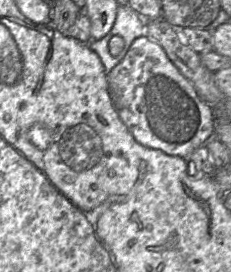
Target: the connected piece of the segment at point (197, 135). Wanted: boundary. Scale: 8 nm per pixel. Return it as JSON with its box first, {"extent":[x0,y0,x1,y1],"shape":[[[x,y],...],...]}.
{"extent":[107,36,215,158],"shape":[[[141,36],[132,42],[128,52],[126,53],[122,61],[107,74],[107,80],[109,85],[109,93],[113,101],[114,107],[117,110],[117,113],[121,121],[125,124],[125,126],[128,128],[134,139],[139,144],[151,149],[161,150],[167,155],[186,158],[194,150],[196,150],[201,146],[204,146],[210,139],[214,137],[215,135],[214,109],[199,97],[193,85],[180,73],[180,71],[176,68],[176,66],[170,61],[170,59],[168,58],[162,47],[158,45],[155,41],[150,39],[148,36]]]}

